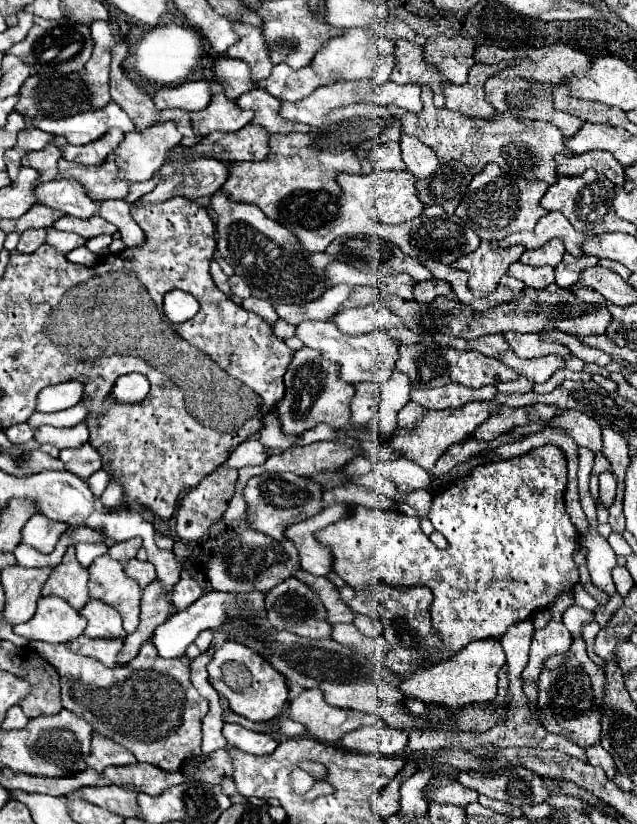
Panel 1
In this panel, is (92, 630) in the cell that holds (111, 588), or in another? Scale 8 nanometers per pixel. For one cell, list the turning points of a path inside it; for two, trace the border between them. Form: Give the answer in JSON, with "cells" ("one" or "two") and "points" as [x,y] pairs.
{"cells":"two","points":[[91,598],[107,602],[111,607],[118,610],[127,634]]}

